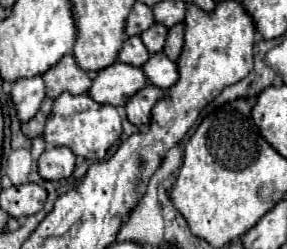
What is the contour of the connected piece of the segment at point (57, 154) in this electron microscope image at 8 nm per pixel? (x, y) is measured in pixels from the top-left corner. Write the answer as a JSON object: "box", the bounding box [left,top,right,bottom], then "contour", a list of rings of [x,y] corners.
{"box":[39,146,75,180],"contour":[[[51,146],[39,158],[39,174],[43,180],[63,180],[75,170],[75,154],[65,146]]]}

